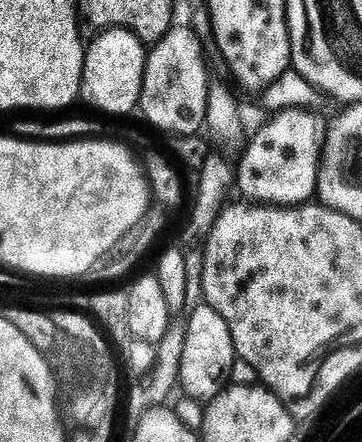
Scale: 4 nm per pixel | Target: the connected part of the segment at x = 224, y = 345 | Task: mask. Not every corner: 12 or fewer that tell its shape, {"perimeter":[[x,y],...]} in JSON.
{"perimeter":[[221,312],[185,319],[178,385],[206,404],[228,385],[237,357]]}

